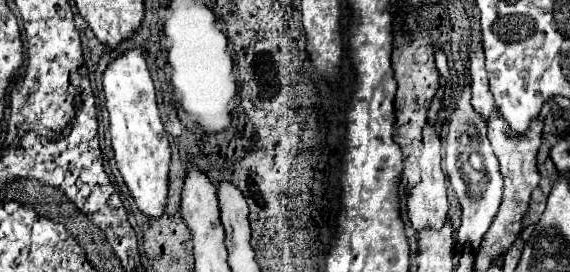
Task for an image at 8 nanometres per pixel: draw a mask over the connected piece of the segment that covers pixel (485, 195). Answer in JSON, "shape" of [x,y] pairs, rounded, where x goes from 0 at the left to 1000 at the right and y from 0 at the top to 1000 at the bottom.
{"shape":[[[814,331],[804,397],[793,419],[786,500],[782,500],[782,640],[789,654],[789,676],[807,735],[811,757],[811,824],[800,860],[800,897],[818,904],[825,897],[825,919],[832,941],[839,934],[842,890],[849,860],[856,853],[867,794],[874,787],[874,765],[881,750],[881,691],[884,662],[874,618],[874,588],[860,544],[860,522],[853,507],[853,449],[832,412],[825,382],[825,331]]]}

